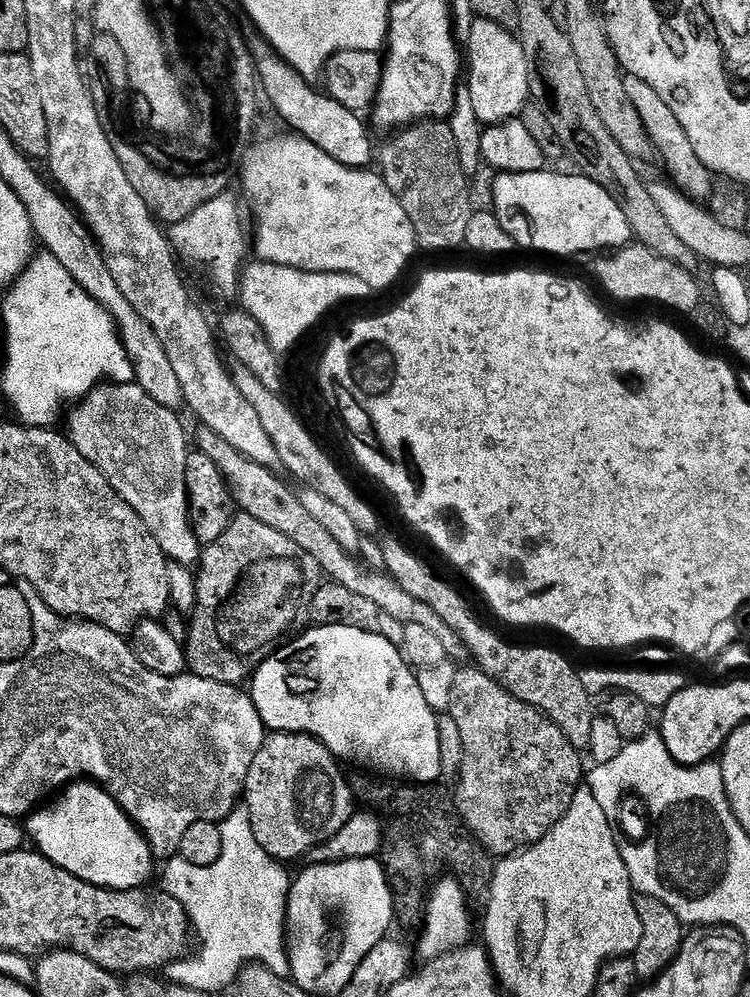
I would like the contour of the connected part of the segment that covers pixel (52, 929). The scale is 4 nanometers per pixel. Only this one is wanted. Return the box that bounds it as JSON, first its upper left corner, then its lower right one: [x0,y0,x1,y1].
[2,851,190,977]

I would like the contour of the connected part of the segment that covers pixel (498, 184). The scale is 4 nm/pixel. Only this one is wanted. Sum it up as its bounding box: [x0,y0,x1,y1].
[492,170,634,256]

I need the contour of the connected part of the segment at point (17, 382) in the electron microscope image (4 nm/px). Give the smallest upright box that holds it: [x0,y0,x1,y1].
[2,264,135,428]

